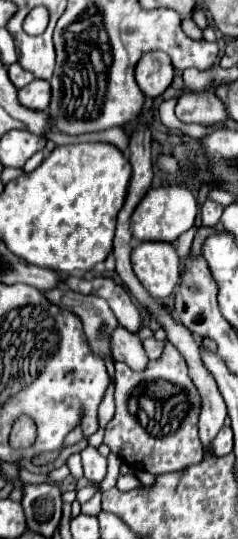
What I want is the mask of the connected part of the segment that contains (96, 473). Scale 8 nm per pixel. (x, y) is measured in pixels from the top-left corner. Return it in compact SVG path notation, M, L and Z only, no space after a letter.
M85 447L81 451L81 457L83 457L83 469L85 469L85 477L99 485L105 475L107 475L107 457L103 457L95 447Z

